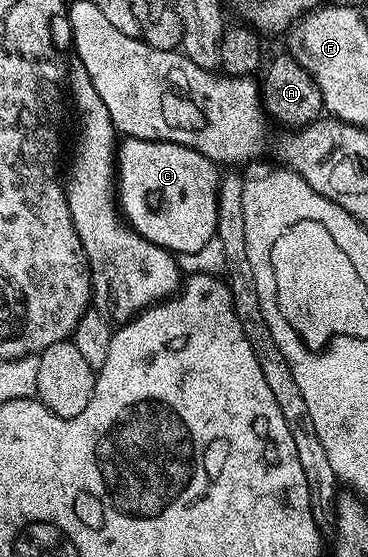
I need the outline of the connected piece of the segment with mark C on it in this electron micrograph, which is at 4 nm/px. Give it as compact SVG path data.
M125 137L120 142L115 161L119 209L129 228L140 237L174 255L197 253L214 240L219 180L219 169L214 162L186 145L140 141L137 137Z

